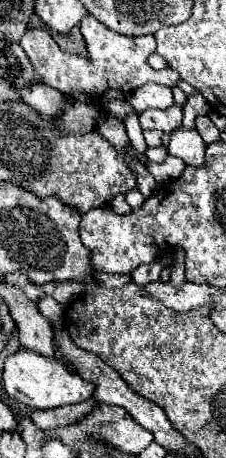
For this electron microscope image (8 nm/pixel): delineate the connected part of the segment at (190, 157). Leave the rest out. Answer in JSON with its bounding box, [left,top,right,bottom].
[168,127,206,165]

